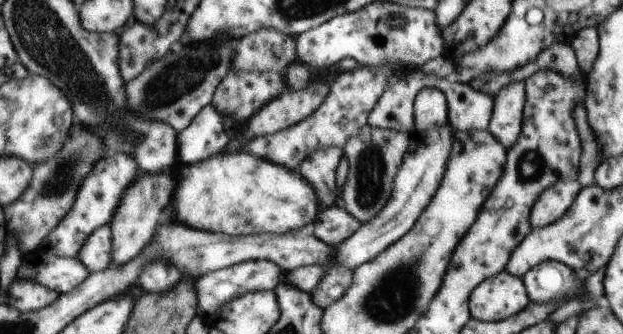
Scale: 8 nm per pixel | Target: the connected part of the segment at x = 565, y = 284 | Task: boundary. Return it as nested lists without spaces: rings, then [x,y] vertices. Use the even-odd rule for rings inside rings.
[[[553,260],[531,268],[522,282],[529,301],[534,304],[561,303],[587,295],[586,280],[565,264]]]

